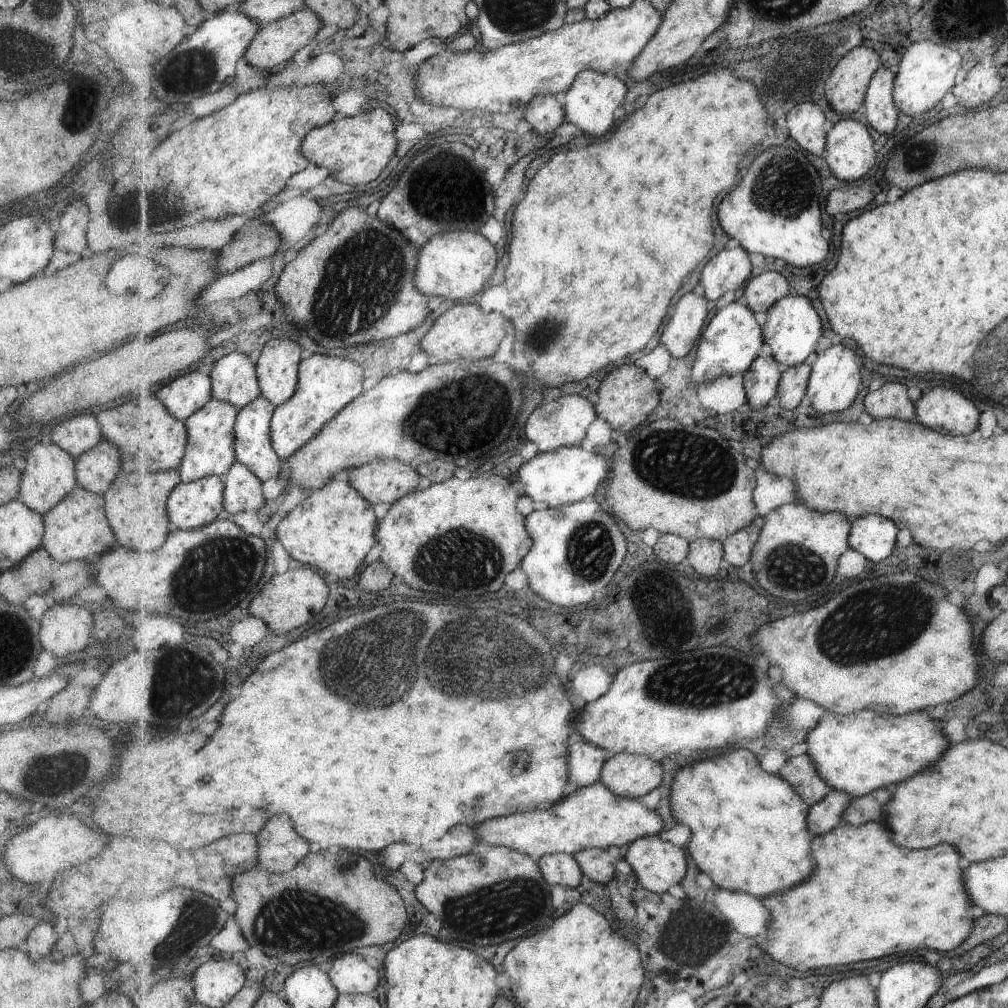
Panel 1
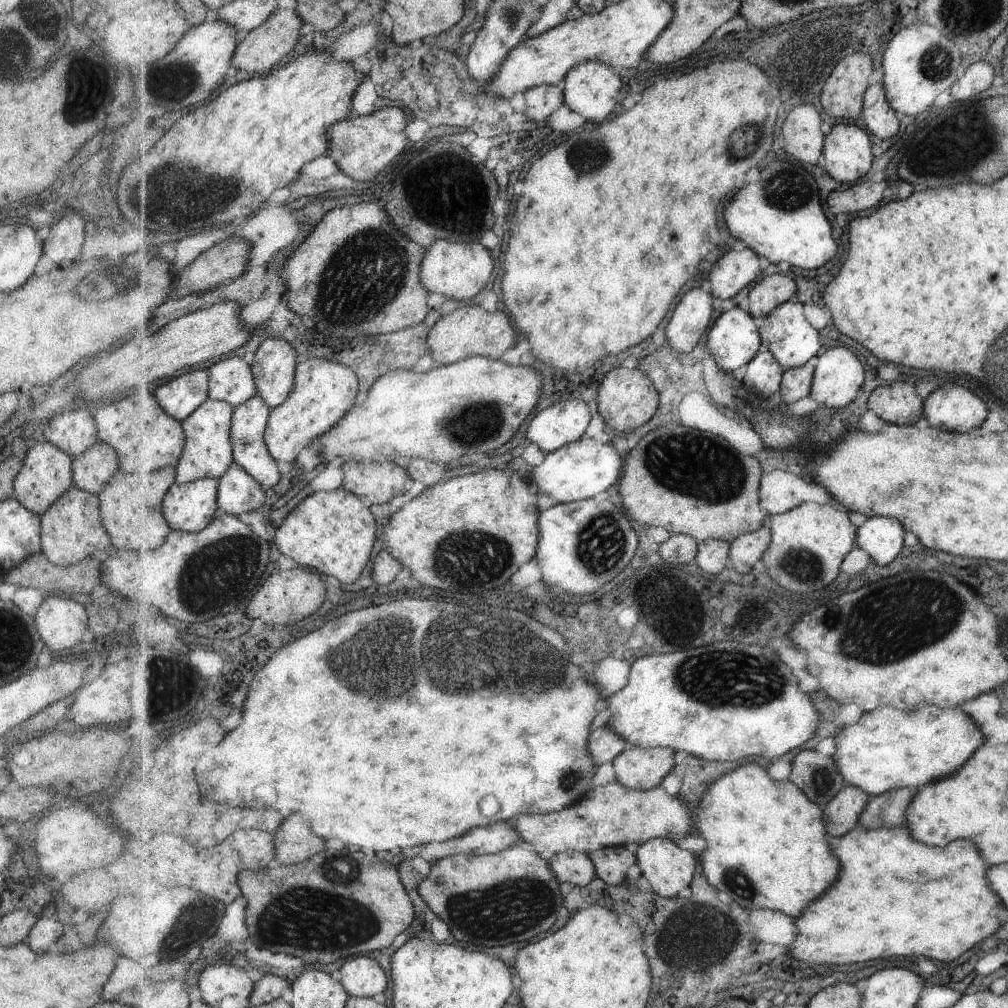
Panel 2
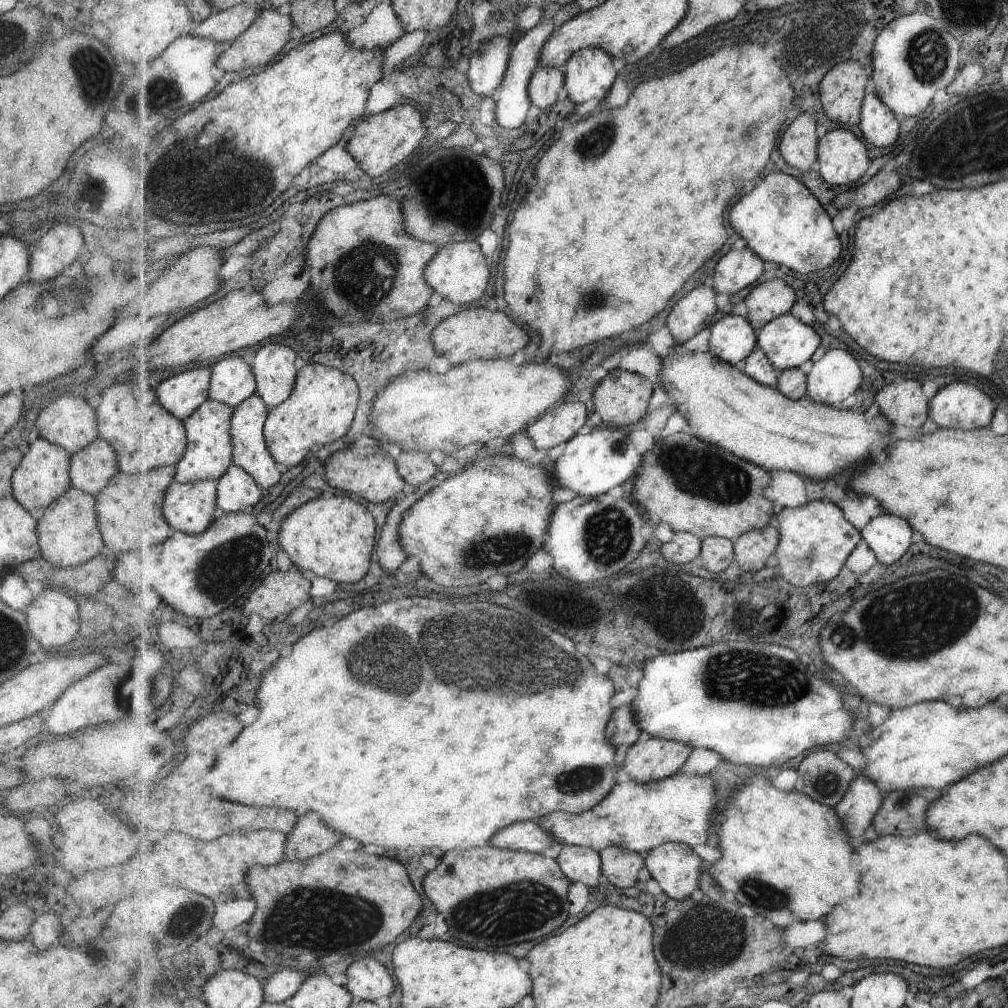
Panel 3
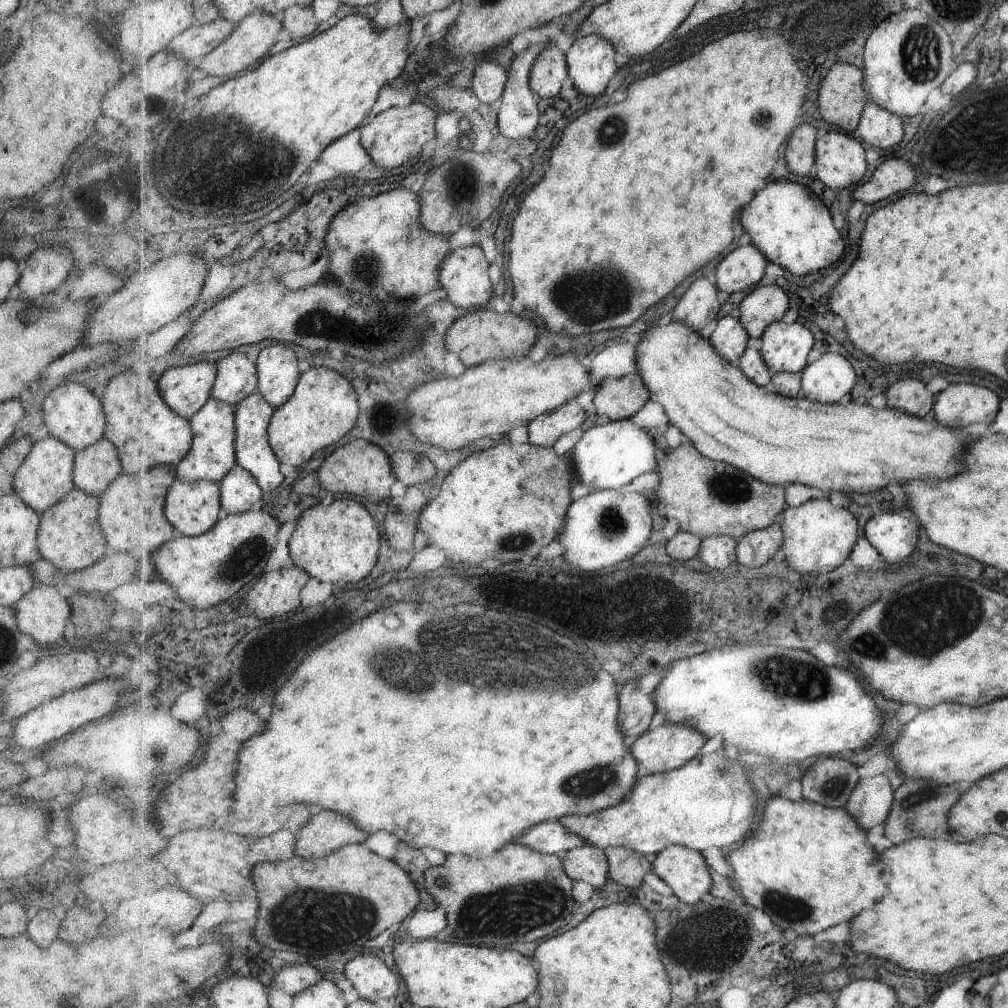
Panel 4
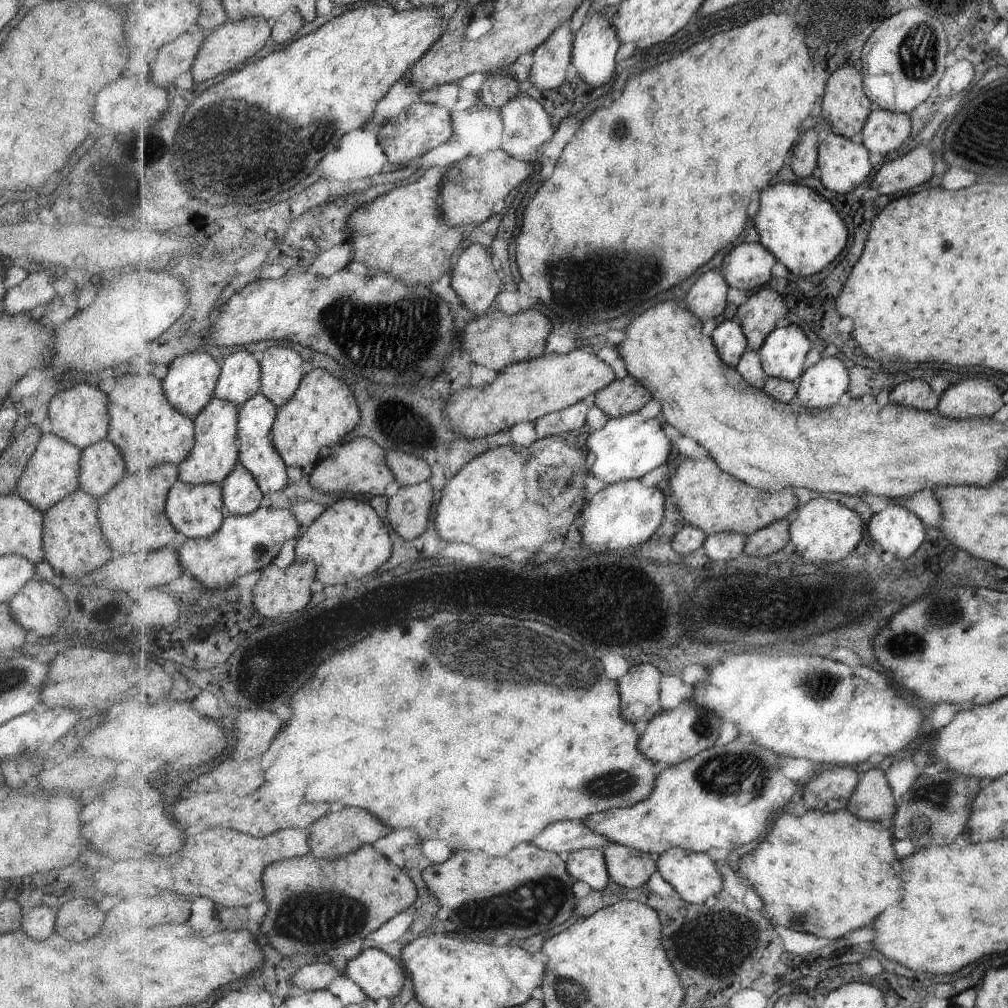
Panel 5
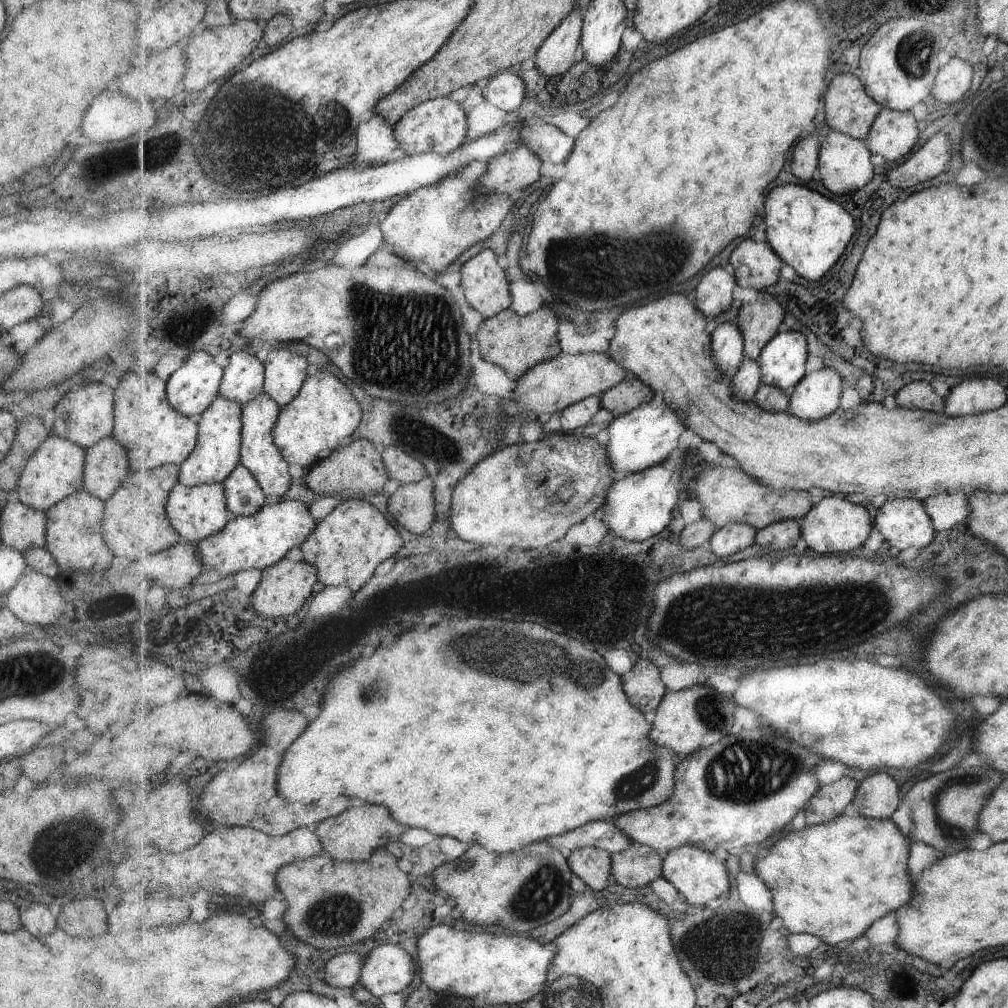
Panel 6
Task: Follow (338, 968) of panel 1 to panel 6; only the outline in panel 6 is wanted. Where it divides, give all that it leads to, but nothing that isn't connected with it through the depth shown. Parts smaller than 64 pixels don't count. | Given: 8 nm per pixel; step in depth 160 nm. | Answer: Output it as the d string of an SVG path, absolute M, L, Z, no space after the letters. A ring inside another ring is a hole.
M391 942L376 946L364 960L360 982L376 997L397 994L413 980L413 962L405 949Z

